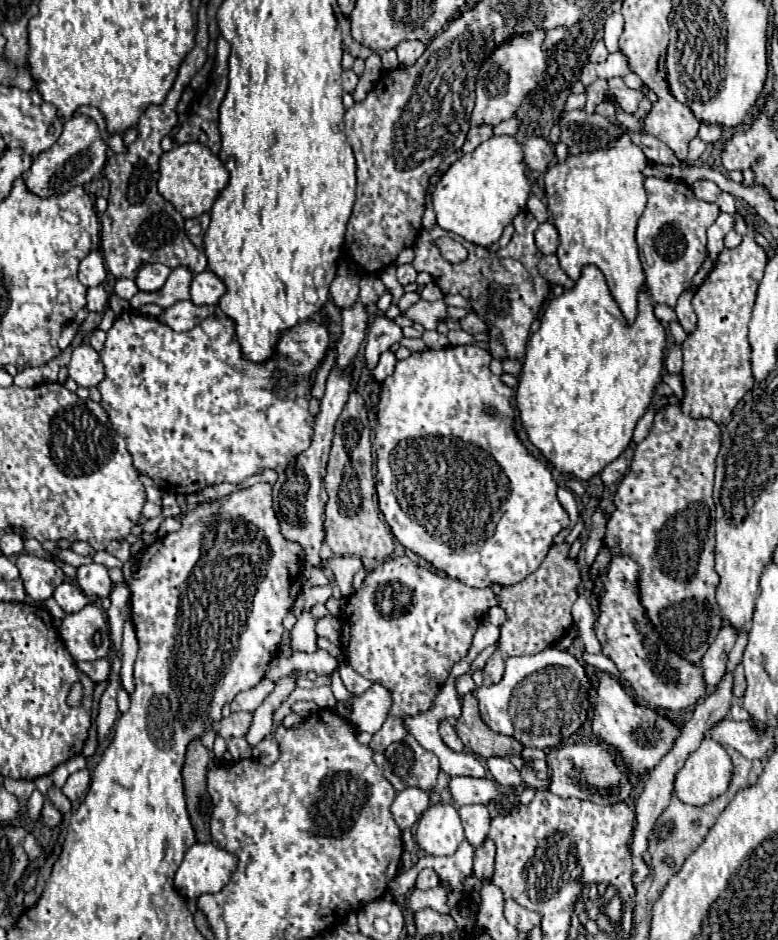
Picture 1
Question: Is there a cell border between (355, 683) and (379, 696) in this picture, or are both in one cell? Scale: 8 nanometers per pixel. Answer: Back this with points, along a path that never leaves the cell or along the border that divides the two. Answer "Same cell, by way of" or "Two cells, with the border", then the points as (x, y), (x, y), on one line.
Two cells, with the border (351, 694), (360, 695), (361, 692), (366, 691), (366, 689), (369, 689), (374, 684)

